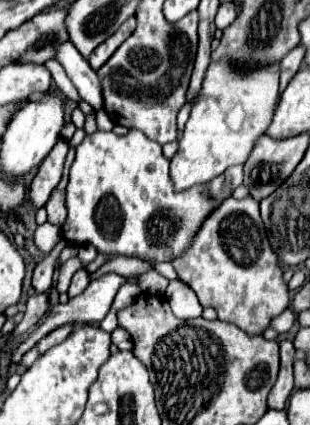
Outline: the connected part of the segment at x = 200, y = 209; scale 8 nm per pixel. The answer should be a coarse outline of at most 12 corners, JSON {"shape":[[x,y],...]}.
{"shape":[[93,132],[63,238],[169,262],[215,208],[175,192],[161,144]]}

